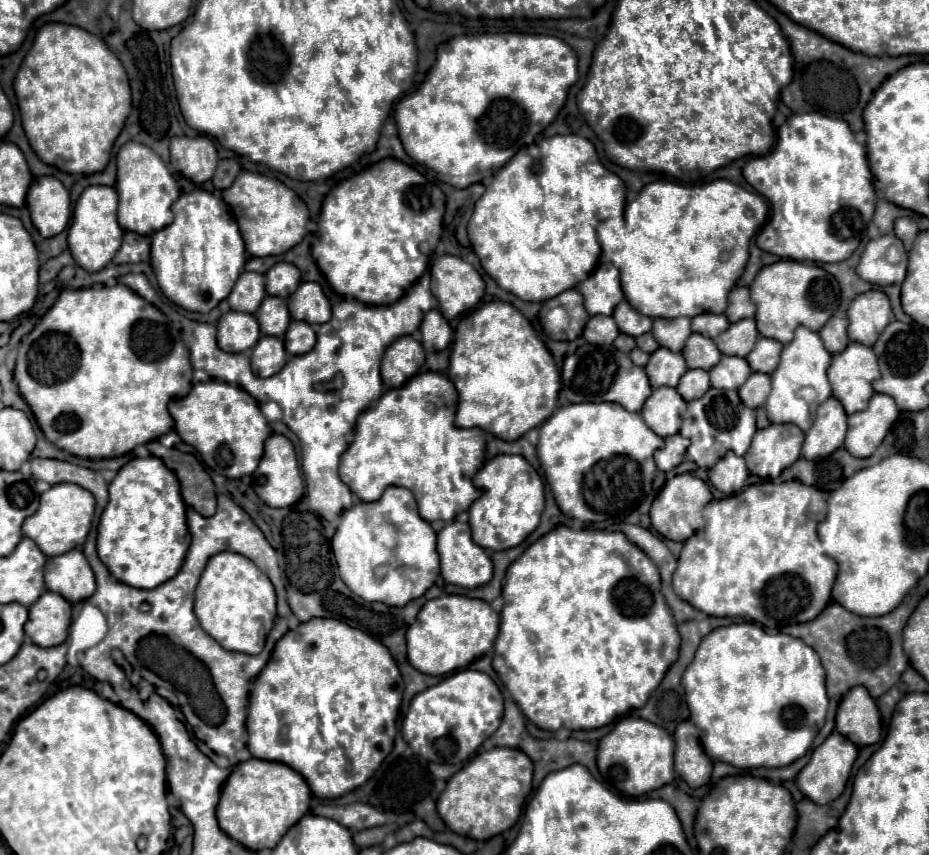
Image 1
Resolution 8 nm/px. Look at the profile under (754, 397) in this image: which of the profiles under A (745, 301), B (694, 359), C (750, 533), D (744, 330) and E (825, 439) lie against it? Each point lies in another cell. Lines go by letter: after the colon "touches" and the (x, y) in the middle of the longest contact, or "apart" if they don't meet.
A: apart
B: apart
C: apart
D: apart
E: apart

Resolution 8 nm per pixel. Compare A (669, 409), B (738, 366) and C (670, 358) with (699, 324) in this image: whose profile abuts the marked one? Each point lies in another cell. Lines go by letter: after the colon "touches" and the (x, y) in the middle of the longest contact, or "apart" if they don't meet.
A: apart
B: apart
C: apart

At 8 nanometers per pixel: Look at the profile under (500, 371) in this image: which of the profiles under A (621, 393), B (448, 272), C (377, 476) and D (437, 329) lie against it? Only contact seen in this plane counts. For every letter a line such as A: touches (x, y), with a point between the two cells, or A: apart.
A: touches (560, 382)
B: touches (471, 310)
C: touches (456, 409)
D: touches (452, 339)

